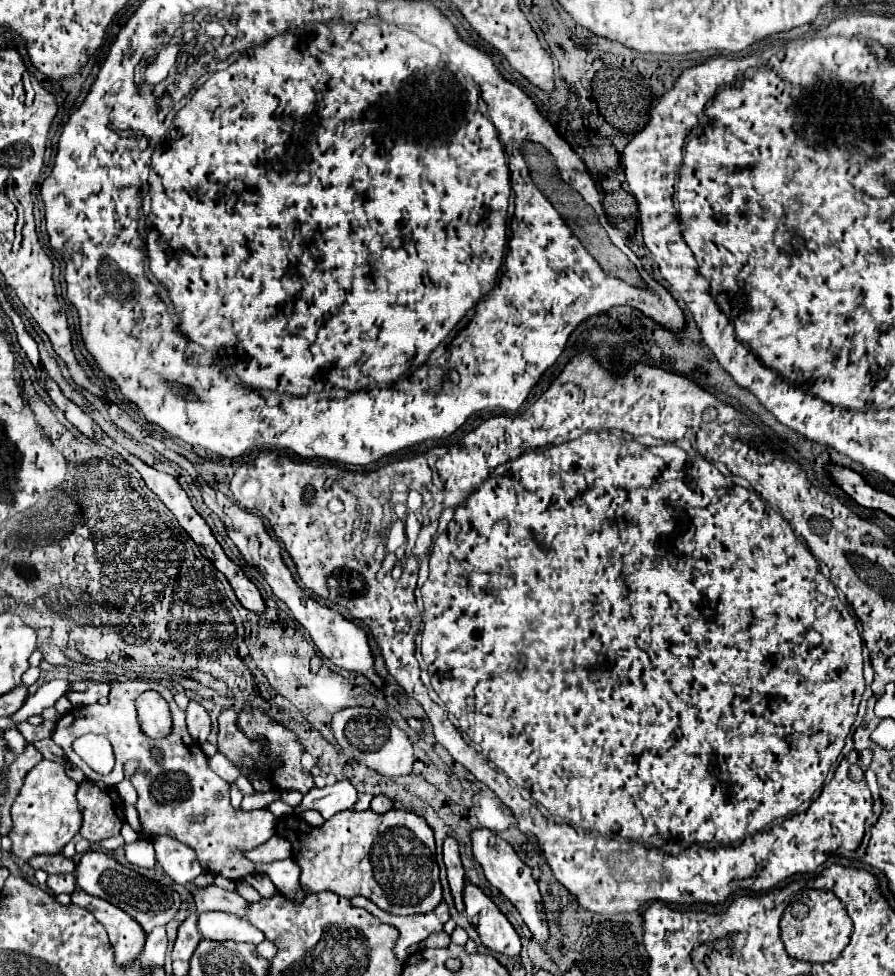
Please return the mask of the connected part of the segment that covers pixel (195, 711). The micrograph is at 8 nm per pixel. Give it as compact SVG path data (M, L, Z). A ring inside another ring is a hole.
M198 702L188 704L186 722L188 722L188 732L192 738L196 738L196 742L204 742L210 736L210 730L212 730L210 716Z

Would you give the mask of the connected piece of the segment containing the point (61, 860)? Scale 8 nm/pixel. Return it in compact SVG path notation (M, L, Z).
M38 854L36 858L30 858L28 864L32 868L42 868L48 874L60 874L60 872L74 872L74 860L62 856L62 854Z

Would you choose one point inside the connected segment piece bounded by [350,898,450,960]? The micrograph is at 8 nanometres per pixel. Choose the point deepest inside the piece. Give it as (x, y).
(413, 929)

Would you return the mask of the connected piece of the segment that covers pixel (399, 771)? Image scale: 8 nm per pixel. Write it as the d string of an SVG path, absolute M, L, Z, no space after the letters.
M356 706L336 712L332 718L332 732L338 744L348 754L352 754L360 764L376 770L378 774L396 778L412 772L412 764L414 764L412 742L388 716L382 716L376 708Z

